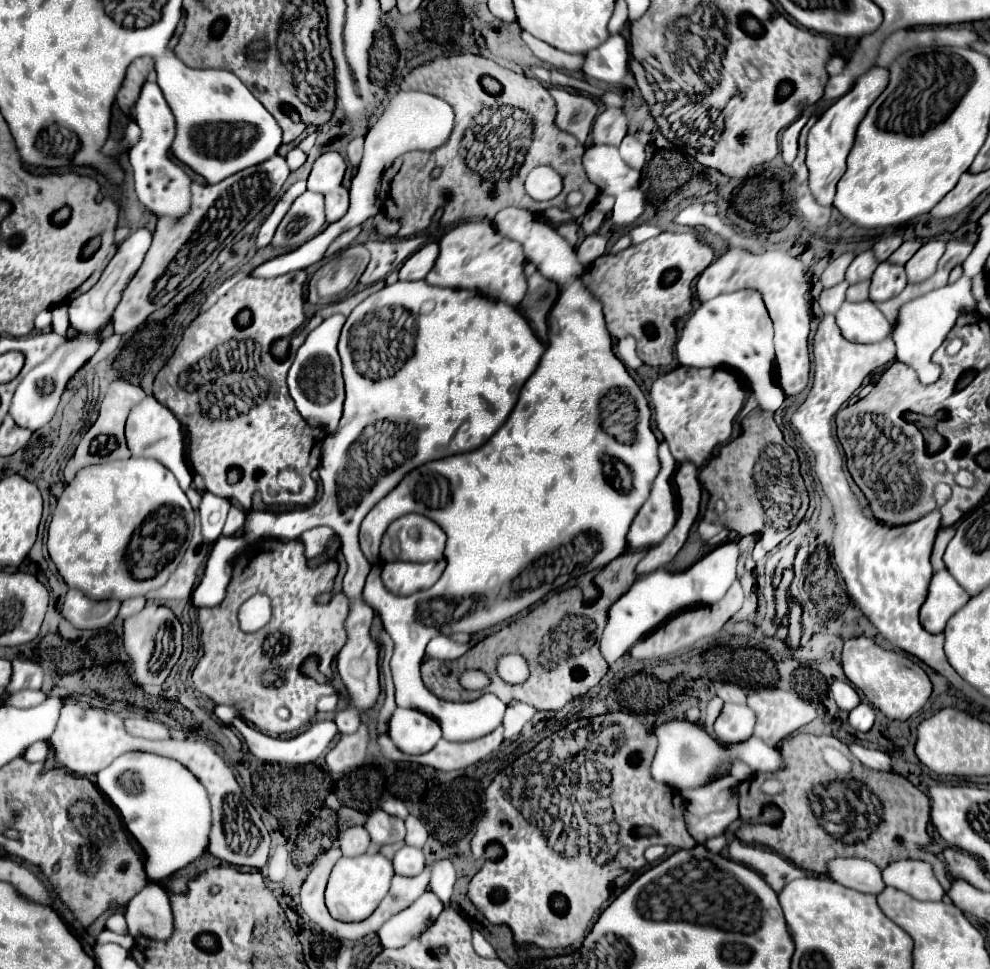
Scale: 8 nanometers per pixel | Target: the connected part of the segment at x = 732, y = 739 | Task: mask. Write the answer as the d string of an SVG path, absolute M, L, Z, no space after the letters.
M725 704L715 720L715 734L725 744L743 742L753 734L755 714L745 704Z

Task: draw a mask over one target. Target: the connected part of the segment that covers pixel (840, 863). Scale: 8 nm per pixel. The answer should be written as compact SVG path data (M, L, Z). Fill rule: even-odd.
M833 858L827 862L827 876L837 884L867 894L879 894L885 888L881 880L881 870L869 860Z

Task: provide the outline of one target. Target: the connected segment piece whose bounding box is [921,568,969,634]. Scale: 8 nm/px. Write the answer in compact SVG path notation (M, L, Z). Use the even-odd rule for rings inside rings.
M937 570L929 584L927 600L921 606L921 626L939 634L945 630L947 620L969 602L969 594L957 584L957 580L945 570Z

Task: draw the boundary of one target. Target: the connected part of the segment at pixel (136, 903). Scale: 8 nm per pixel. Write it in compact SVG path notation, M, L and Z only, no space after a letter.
M147 884L125 910L129 934L165 940L173 932L173 914L163 886Z

